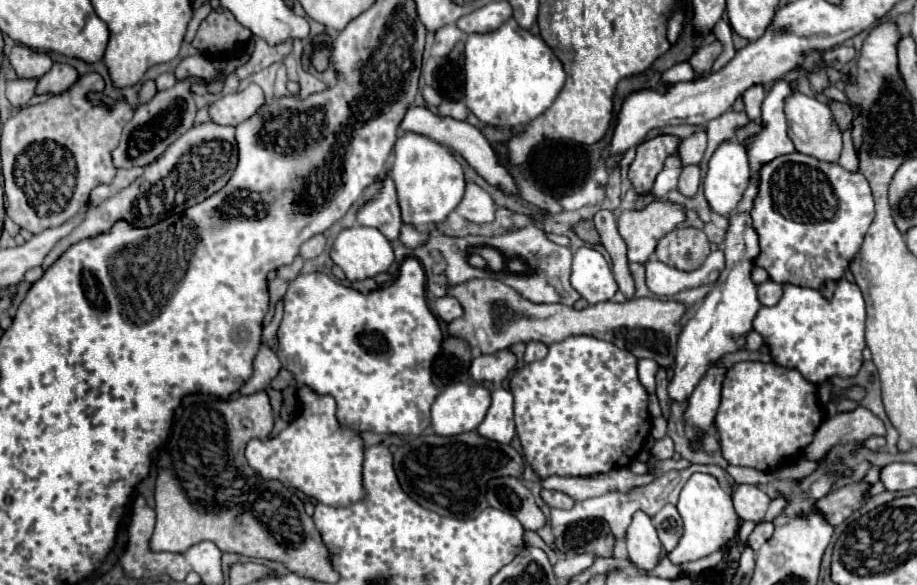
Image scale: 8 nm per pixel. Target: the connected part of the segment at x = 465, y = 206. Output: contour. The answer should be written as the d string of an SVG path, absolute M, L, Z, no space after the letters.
M466 184L466 192L456 212L470 222L492 222L492 214L496 214L496 204L486 190L478 184Z

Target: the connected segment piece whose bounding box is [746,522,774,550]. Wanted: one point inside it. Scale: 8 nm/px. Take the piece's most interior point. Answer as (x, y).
(763, 531)

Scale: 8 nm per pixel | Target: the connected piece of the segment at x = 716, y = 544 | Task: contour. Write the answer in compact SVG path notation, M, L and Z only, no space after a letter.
M700 472L692 474L678 496L676 508L684 522L684 534L682 534L678 546L666 554L672 564L686 564L686 562L704 558L704 556L724 548L726 542L730 538L734 538L738 524L740 524L740 520L734 512L730 494L724 488L720 488L718 480L712 474L700 474Z

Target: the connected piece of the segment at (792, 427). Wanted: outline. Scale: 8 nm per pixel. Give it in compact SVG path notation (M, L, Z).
M740 362L728 370L716 426L720 430L722 454L732 466L770 472L782 462L794 460L812 442L812 434L822 422L824 408L818 402L816 386L804 382L798 370L784 370L764 362Z

